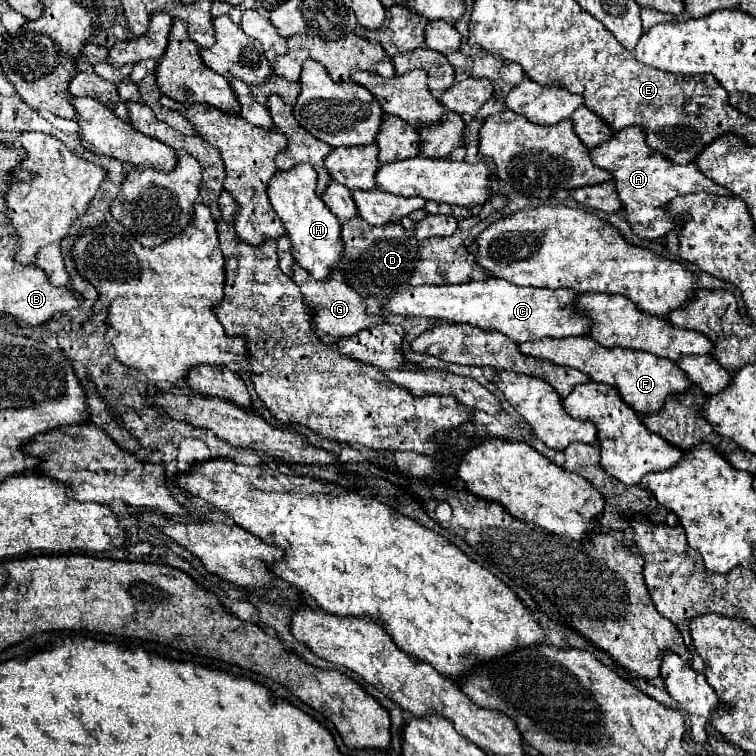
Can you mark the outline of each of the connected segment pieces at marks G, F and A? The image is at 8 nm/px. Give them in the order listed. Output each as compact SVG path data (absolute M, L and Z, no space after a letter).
M297 264L293 266L293 272L295 272L295 276L293 276L295 284L301 288L305 302L315 312L315 318L313 318L315 320L315 332L325 344L335 344L339 338L355 336L357 332L361 332L369 326L385 324L383 316L365 312L365 298L347 286L347 282L343 280L341 268L335 266L331 278L327 278L327 280L313 280L313 276L309 276L309 272Z
M587 334L559 338L559 340L541 338L537 342L523 342L523 344L519 344L519 348L523 354L535 356L535 358L545 358L545 360L551 360L561 366L577 368L577 370L589 374L591 380L595 380L595 382L617 386L621 396L625 398L625 402L631 404L639 414L655 414L665 404L667 396L683 394L685 390L689 390L693 386L689 382L689 378L685 378L685 372L679 366L675 366L673 360L657 358L657 356L645 354L641 350L625 350L625 348L605 350L605 346L601 346L599 342L593 342L593 338L589 338Z
M627 128L627 130L617 132L611 140L607 140L605 144L591 150L591 158L593 158L595 166L601 166L613 174L615 188L627 210L627 220L629 220L633 232L647 240L665 238L665 234L669 234L669 228L673 230L673 222L677 222L677 218L669 218L669 214L665 214L665 206L673 198L685 196L685 194L695 194L695 192L729 196L729 192L723 186L717 186L717 182L713 182L711 178L705 178L705 174L697 172L695 164L681 166L681 164L669 162L669 158L663 158L661 152L651 150L647 146L645 132L637 130L637 128Z

